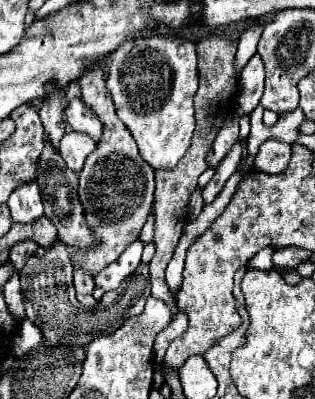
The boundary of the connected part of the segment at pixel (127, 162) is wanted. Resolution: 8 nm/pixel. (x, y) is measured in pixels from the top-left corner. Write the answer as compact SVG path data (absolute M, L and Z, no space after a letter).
M93 68L85 72L79 78L81 86L81 98L83 102L99 116L103 122L103 134L97 142L97 150L87 158L81 174L79 174L79 200L85 208L85 218L89 228L93 228L95 236L101 240L101 244L95 250L77 250L69 248L71 260L75 266L81 266L83 270L97 274L107 264L115 262L123 250L139 238L143 224L147 222L153 206L153 170L143 162L133 136L129 134L127 126L117 118L111 94L105 86L103 70Z

